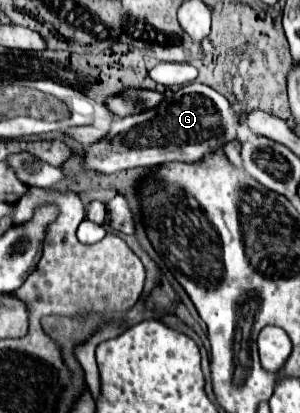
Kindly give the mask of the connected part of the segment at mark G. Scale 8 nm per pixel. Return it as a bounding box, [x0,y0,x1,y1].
[84,81,238,173]

